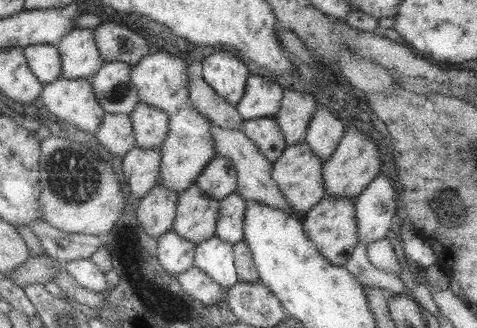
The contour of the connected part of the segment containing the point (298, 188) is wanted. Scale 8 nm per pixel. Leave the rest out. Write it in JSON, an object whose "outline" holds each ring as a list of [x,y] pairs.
{"outline":[[[305,141],[287,146],[279,159],[274,161],[271,175],[279,185],[281,193],[285,195],[285,199],[295,207],[297,213],[306,214],[326,196],[323,164],[323,159],[315,155],[315,151]]]}

